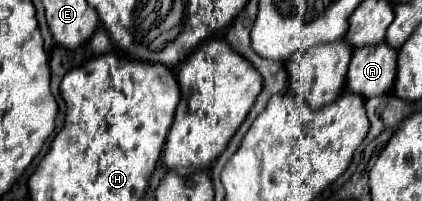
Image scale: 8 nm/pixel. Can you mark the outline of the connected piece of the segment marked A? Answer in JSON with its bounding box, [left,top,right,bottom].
[347,42,397,98]

